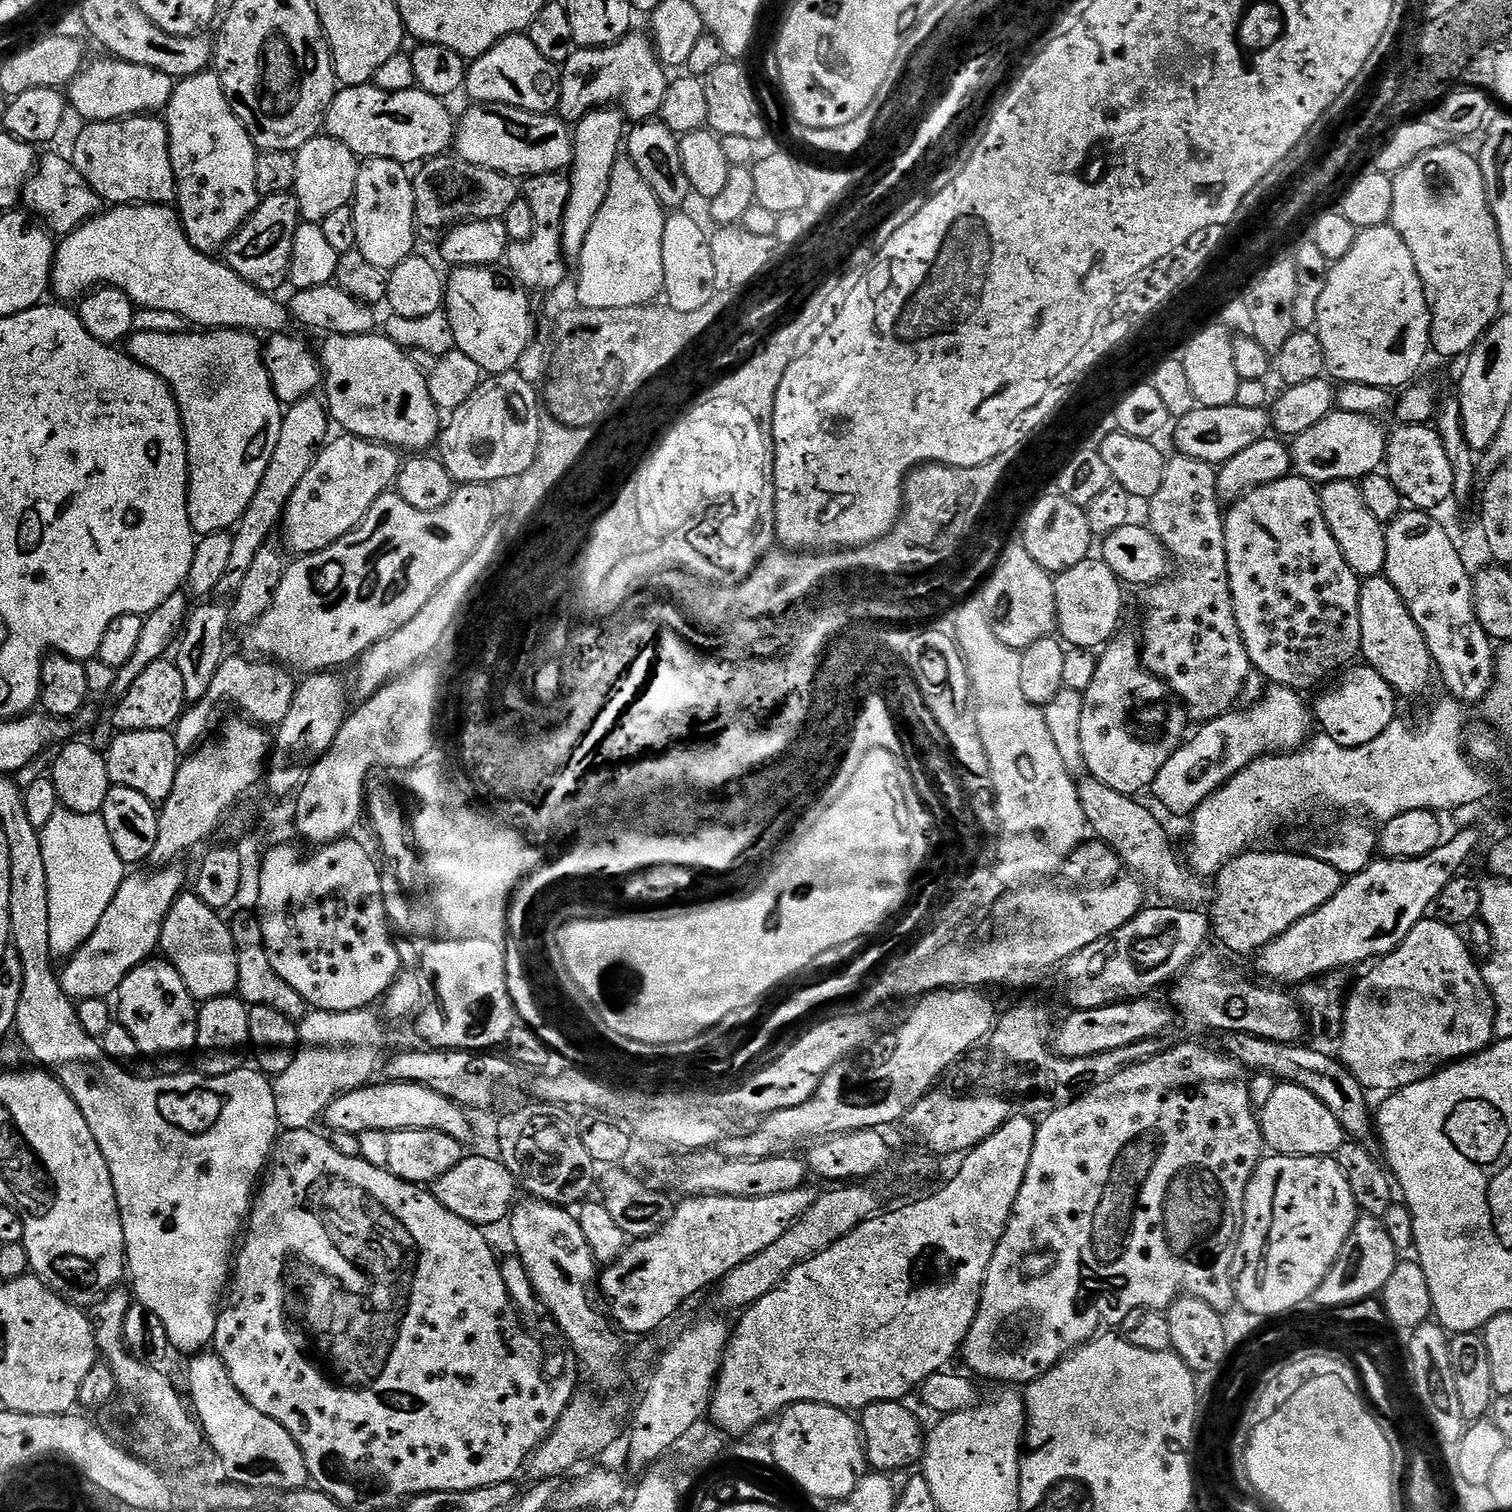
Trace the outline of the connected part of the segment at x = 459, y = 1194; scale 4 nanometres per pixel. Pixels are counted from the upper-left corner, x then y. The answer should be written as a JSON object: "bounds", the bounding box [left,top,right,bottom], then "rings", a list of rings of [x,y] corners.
{"bounds":[431,1155,518,1226],"rings":[[[465,1155],[458,1166],[454,1166],[454,1170],[431,1185],[432,1195],[442,1202],[442,1206],[446,1206],[446,1210],[450,1210],[450,1214],[458,1214],[458,1218],[466,1218],[466,1222],[477,1226],[500,1224],[503,1220],[505,1223],[509,1219],[518,1200],[518,1185],[503,1160],[492,1156]]]}

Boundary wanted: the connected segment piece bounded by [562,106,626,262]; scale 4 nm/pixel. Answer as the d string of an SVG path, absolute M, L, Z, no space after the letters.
M605 106L588 112L574 124L572 162L567 173L570 182L570 196L562 218L562 250L565 261L579 261L586 234L606 202L610 190L610 174L614 174L614 162L621 155L626 140L626 117L619 107Z

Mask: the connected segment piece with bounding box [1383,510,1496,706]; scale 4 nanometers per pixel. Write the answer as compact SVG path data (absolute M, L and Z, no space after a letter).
M1404 510L1387 525L1388 545L1383 575L1393 584L1405 603L1406 610L1410 612L1410 617L1425 636L1435 671L1438 676L1440 672L1441 682L1448 687L1447 695L1465 706L1479 705L1490 690L1492 677L1496 674L1494 644L1486 630L1482 630L1482 622L1478 622L1476 617L1476 603L1472 593L1473 577L1462 566L1445 525L1441 522L1439 524L1432 516L1435 515L1424 510Z

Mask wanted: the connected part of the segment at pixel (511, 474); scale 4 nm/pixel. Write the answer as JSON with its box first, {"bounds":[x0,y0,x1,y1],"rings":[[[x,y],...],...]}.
{"bounds":[438,370,542,486],"rings":[[[513,370],[511,372],[502,372],[499,374],[492,374],[481,383],[480,388],[475,394],[468,399],[461,408],[455,409],[451,413],[452,416],[447,417],[446,423],[443,425],[438,441],[438,459],[446,466],[446,470],[450,474],[450,478],[457,485],[463,486],[466,484],[491,484],[493,486],[499,485],[499,480],[515,481],[522,474],[526,474],[526,470],[530,470],[530,466],[534,466],[534,458],[538,454],[538,438],[539,438],[539,412],[542,409],[542,400],[536,392],[532,389],[532,384],[524,376],[519,376],[519,371]]]}

